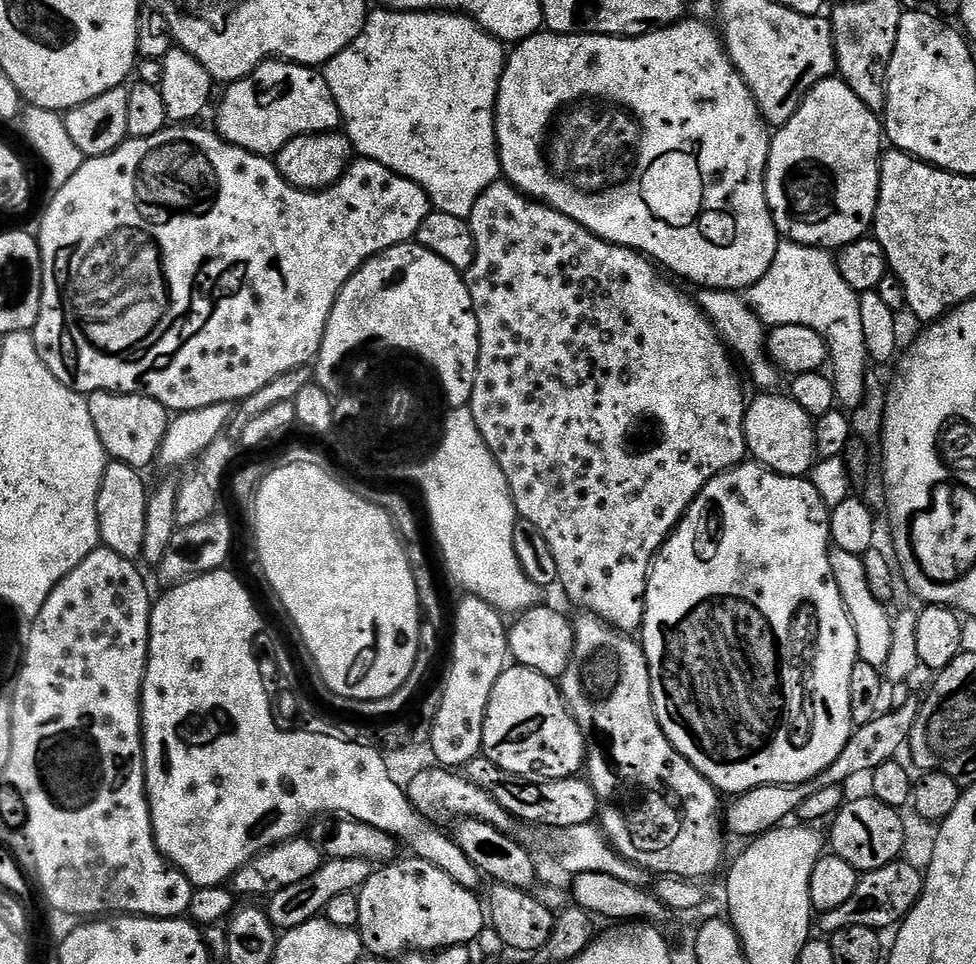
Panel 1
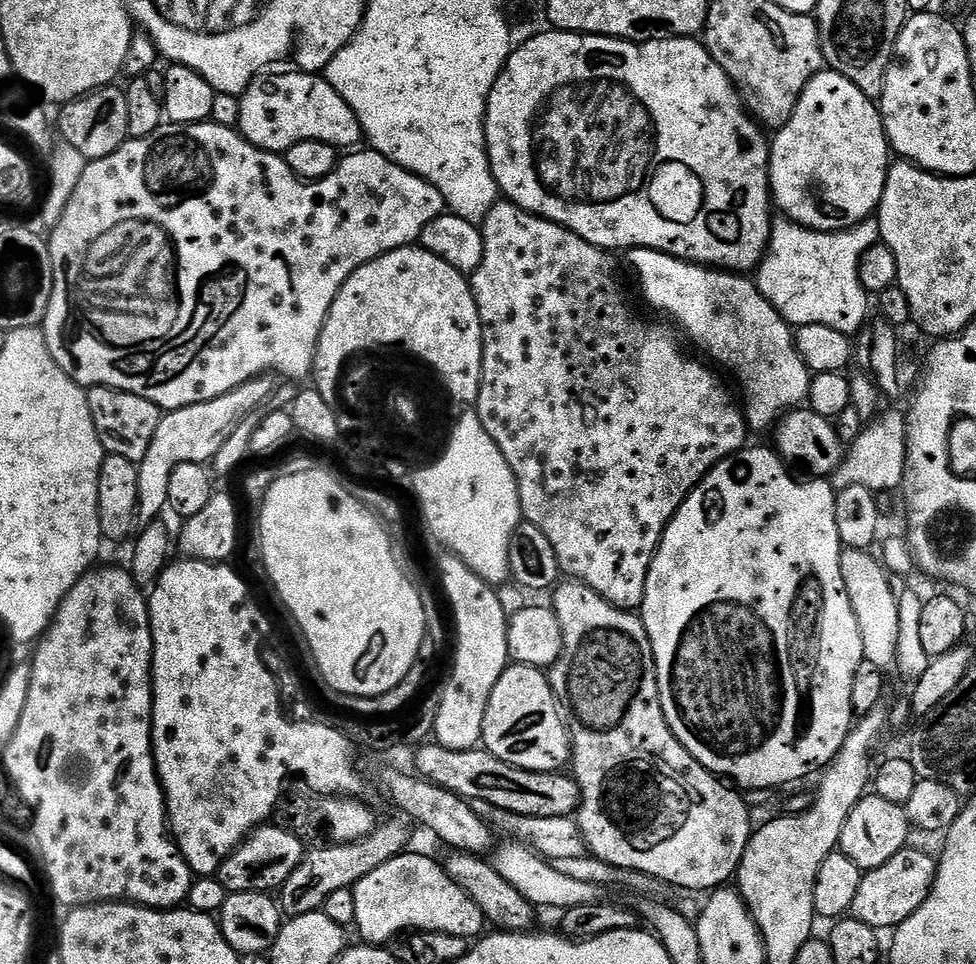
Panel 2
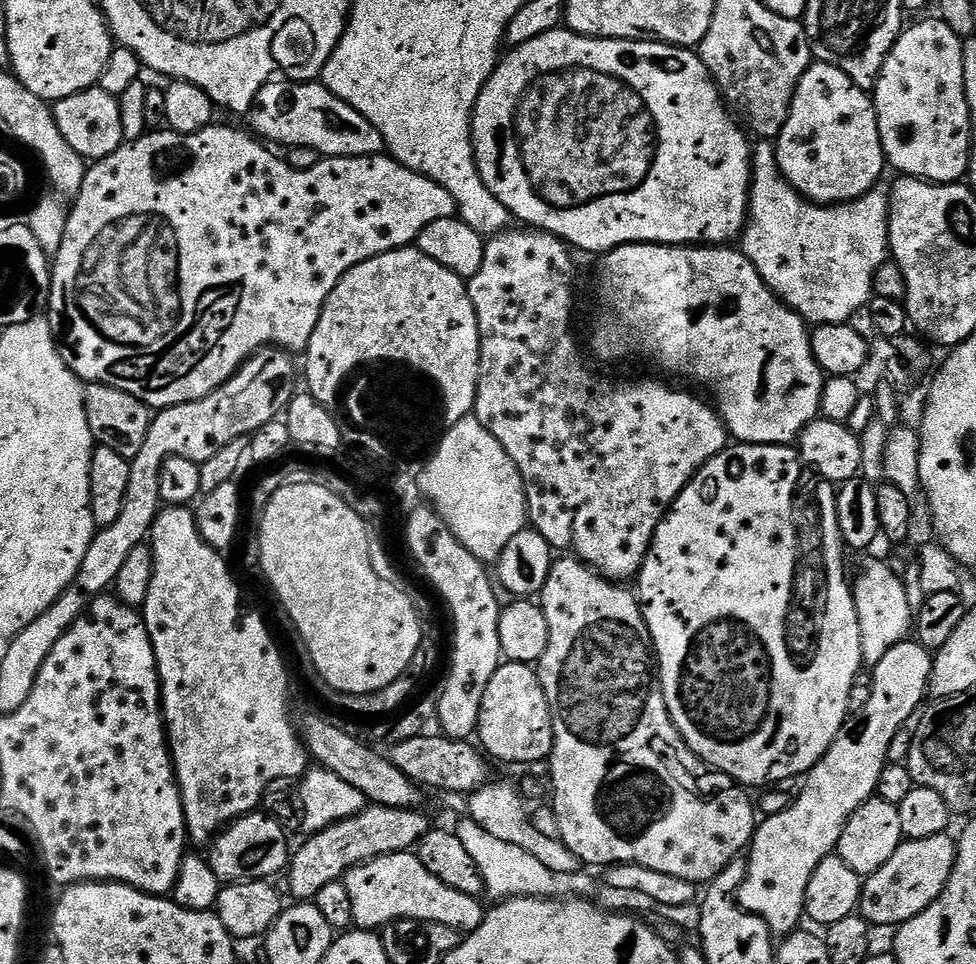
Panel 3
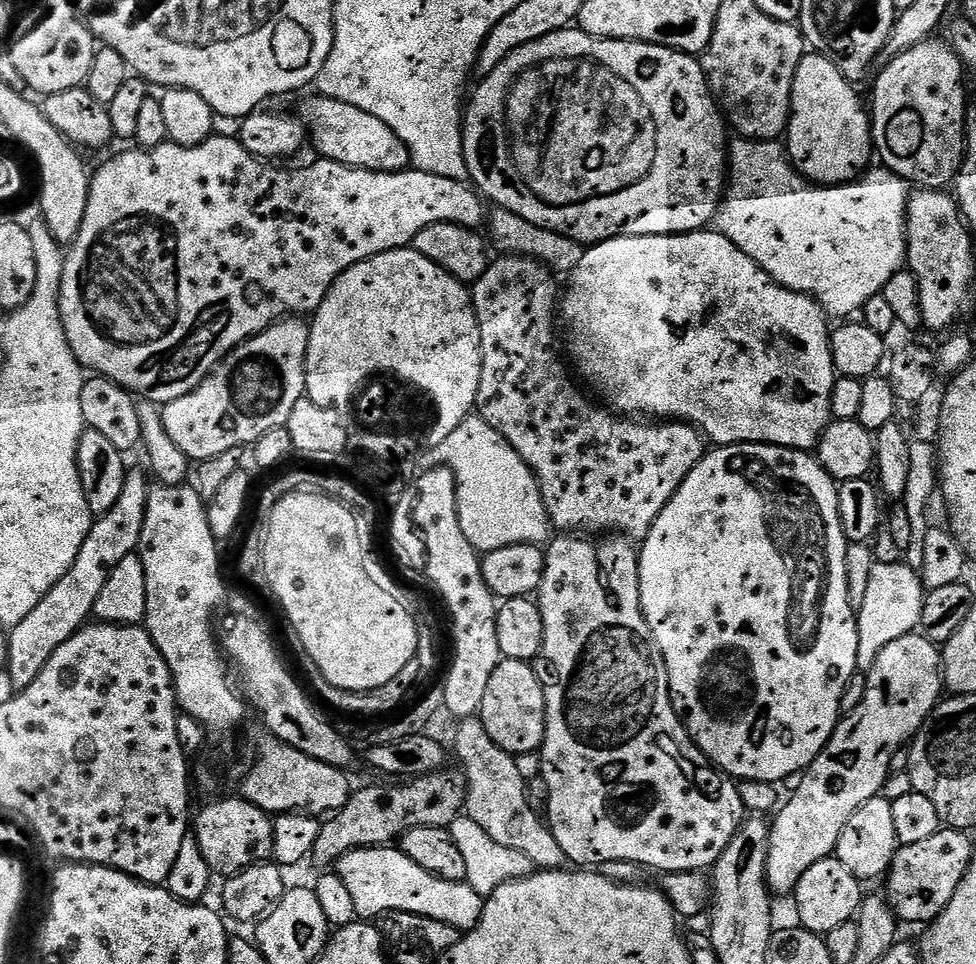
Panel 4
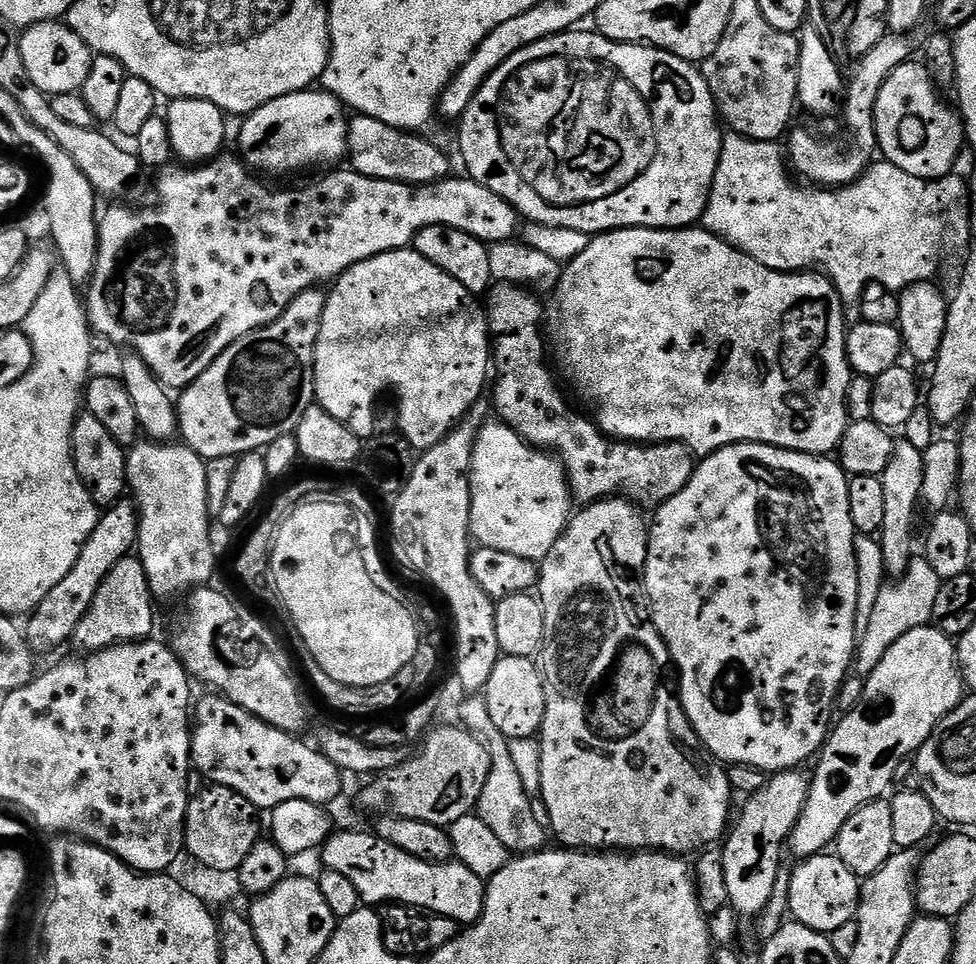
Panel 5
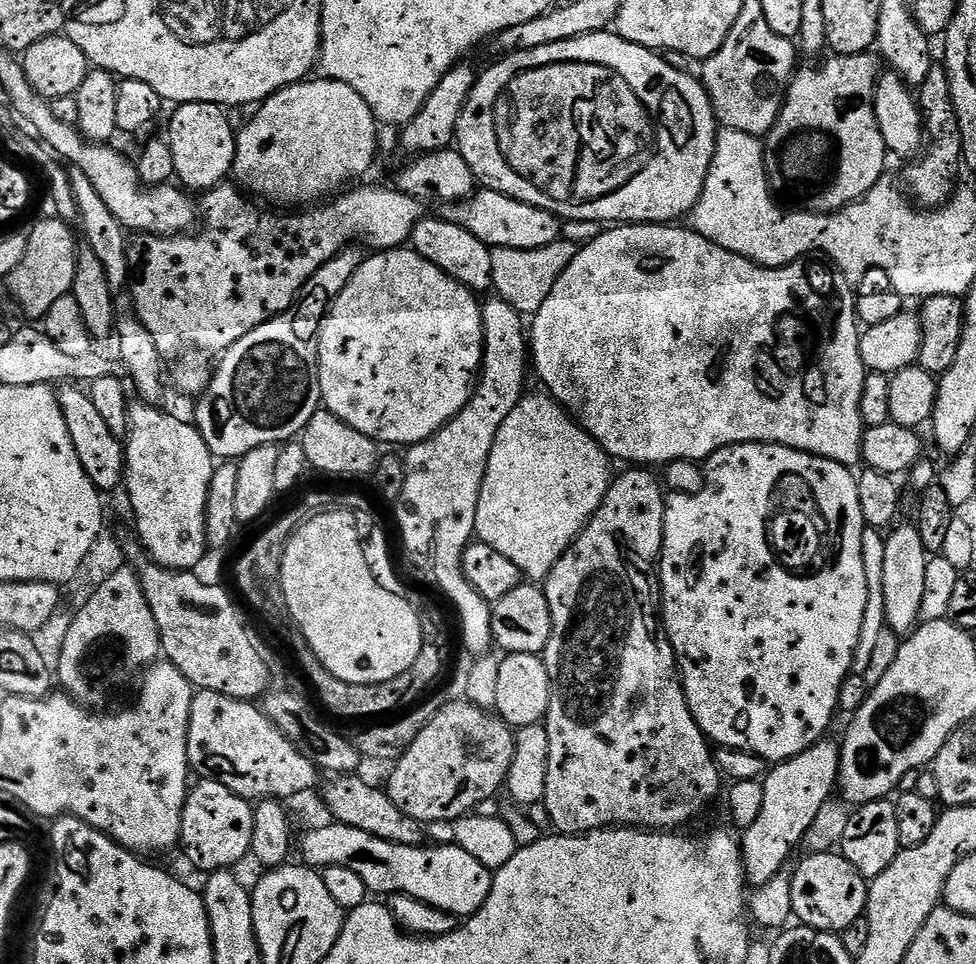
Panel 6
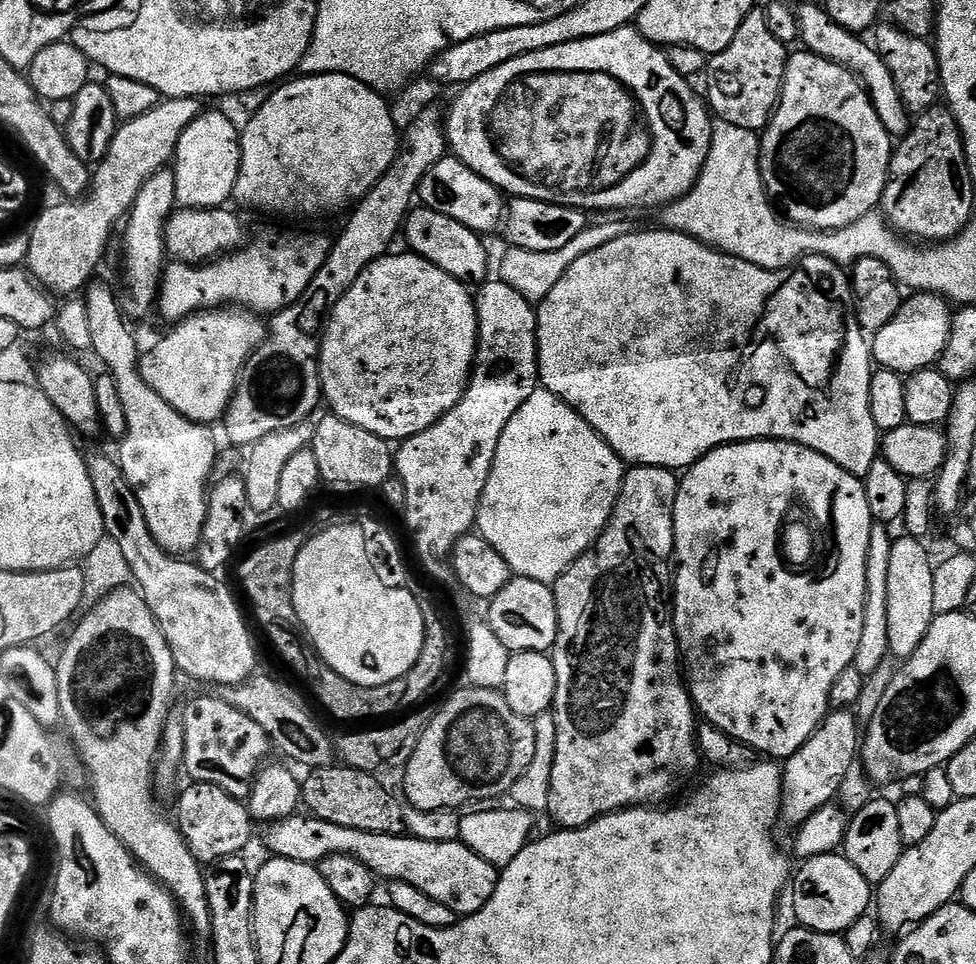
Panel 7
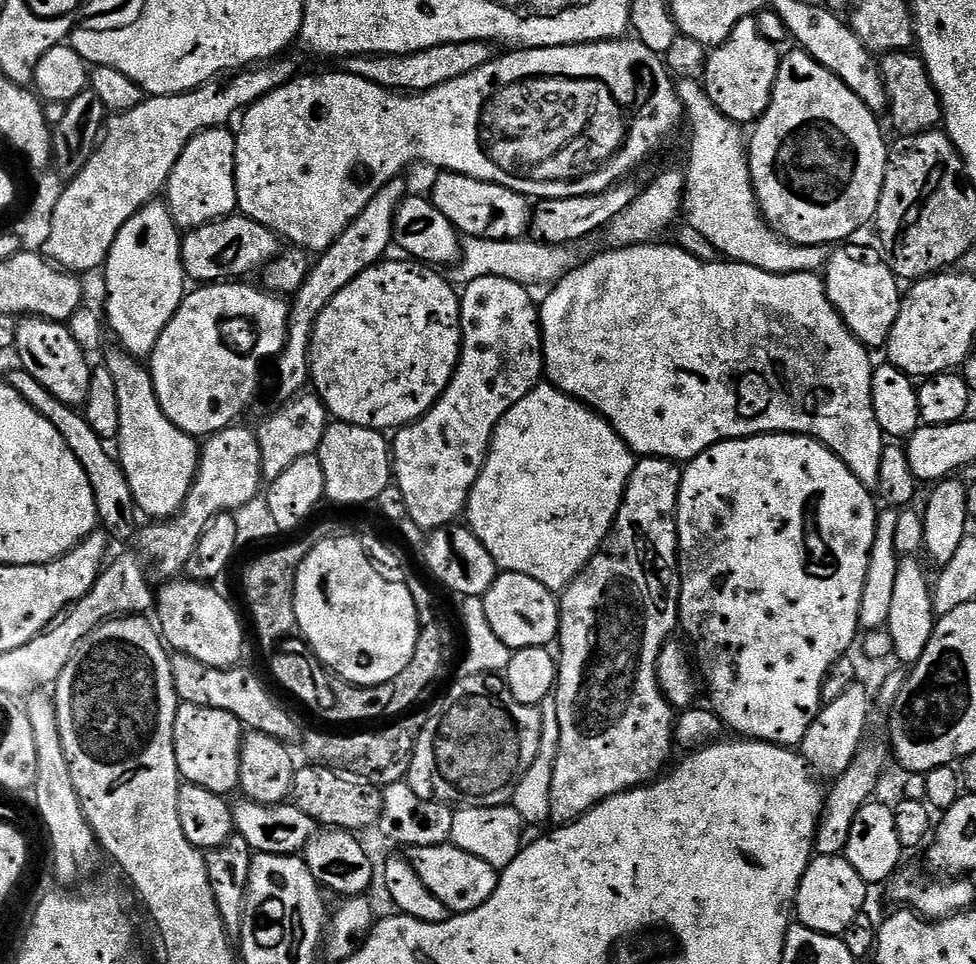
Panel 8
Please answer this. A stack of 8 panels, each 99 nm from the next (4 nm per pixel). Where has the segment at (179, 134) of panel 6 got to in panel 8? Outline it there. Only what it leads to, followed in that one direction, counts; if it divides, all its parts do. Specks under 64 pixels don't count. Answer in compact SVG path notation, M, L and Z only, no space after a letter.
M227 127L205 128L182 150L182 158L178 158L166 189L166 203L172 209L177 228L201 228L237 211L236 137L228 131Z

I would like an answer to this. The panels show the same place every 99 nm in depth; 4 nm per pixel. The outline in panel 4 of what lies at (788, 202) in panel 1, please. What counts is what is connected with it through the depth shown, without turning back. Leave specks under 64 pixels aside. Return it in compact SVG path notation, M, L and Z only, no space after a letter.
M806 54L800 59L800 65L792 87L792 114L788 117L786 147L797 172L805 180L811 180L816 186L835 186L851 184L861 174L869 171L874 160L874 133L869 109L860 101L855 92L853 81L845 78L840 67L826 55Z

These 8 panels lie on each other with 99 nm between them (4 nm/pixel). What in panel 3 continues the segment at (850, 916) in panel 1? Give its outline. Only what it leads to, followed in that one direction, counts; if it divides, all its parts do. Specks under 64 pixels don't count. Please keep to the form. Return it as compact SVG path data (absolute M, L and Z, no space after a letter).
M941 834L921 840L905 839L904 843L898 846L898 850L894 850L894 858L890 858L886 866L882 866L863 881L858 905L859 915L872 926L899 926L922 914L922 910L929 908L942 894L952 873L957 841L950 837L951 835Z

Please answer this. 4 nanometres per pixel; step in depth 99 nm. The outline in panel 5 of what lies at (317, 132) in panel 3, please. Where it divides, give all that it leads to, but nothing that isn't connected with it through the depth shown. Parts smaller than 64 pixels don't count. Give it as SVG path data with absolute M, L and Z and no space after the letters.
M353 115L348 125L347 151L350 160L352 156L351 171L359 176L409 186L431 186L449 179L447 158L430 141L420 136L423 135L405 132L403 128L392 128L369 116Z

